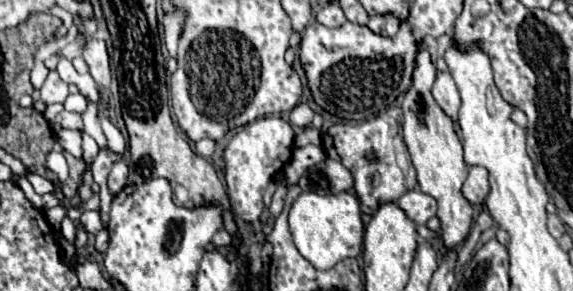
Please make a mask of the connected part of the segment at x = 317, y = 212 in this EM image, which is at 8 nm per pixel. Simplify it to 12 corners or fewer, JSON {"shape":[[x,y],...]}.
{"shape":[[301,192],[289,210],[297,250],[317,270],[355,258],[353,192]]}

